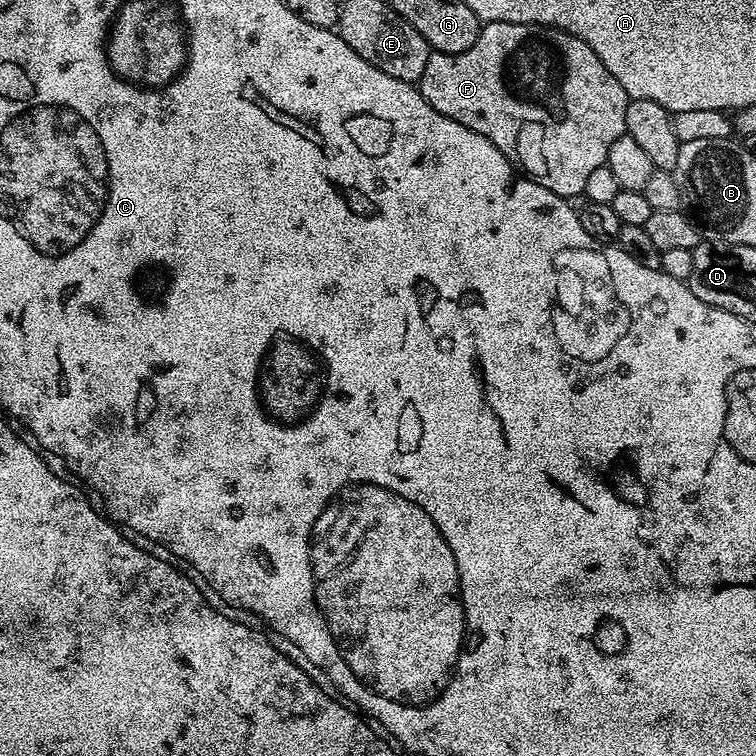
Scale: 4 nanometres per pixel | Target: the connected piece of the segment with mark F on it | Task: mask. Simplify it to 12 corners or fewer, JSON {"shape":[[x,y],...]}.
{"shape":[[487,21],[418,87],[525,177],[583,193],[629,101],[582,38]]}

